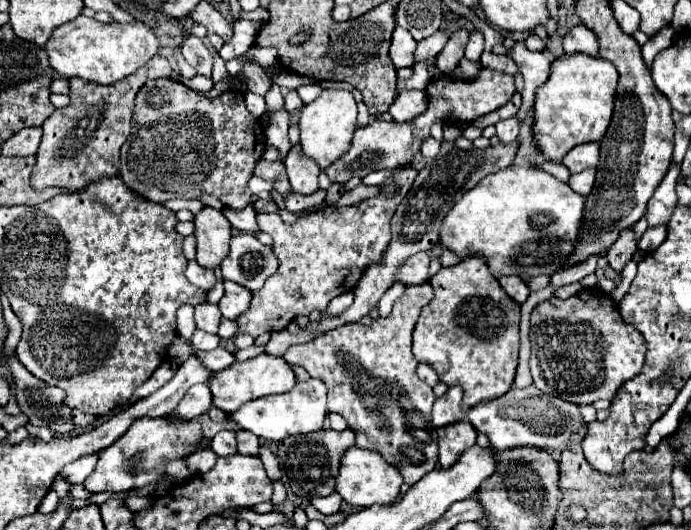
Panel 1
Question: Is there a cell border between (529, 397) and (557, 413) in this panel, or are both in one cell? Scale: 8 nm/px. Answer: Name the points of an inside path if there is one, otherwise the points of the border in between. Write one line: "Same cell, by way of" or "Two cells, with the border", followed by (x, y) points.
Same cell, by way of (542, 409)

